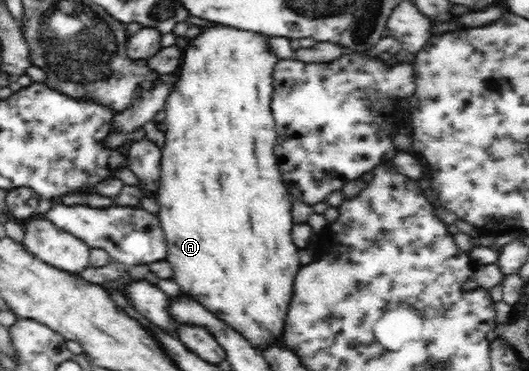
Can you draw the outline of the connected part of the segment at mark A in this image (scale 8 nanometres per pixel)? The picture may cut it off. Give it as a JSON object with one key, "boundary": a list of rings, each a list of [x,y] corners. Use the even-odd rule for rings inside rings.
{"boundary":[[[214,22],[212,26],[204,26],[198,38],[190,40],[186,54],[182,58],[182,70],[178,72],[178,80],[172,86],[172,92],[170,92],[170,96],[166,97],[163,105],[163,110],[166,112],[164,120],[166,130],[163,147],[161,148],[161,174],[159,175],[159,186],[156,192],[158,201],[160,201],[160,210],[156,215],[166,237],[168,247],[166,261],[171,265],[172,272],[174,272],[172,278],[184,288],[182,290],[184,294],[190,294],[198,304],[204,304],[206,310],[210,310],[218,318],[226,320],[226,324],[236,328],[242,336],[248,338],[250,345],[256,347],[259,353],[261,353],[261,345],[270,343],[275,335],[277,338],[283,336],[287,306],[290,304],[293,294],[295,274],[301,267],[298,259],[299,248],[292,244],[292,234],[290,234],[290,228],[294,226],[292,214],[290,214],[292,200],[290,200],[288,189],[284,186],[285,182],[282,180],[281,170],[277,167],[277,129],[271,109],[274,90],[273,72],[277,62],[278,58],[272,52],[266,34],[238,30],[238,28],[230,28],[230,26]]]}

